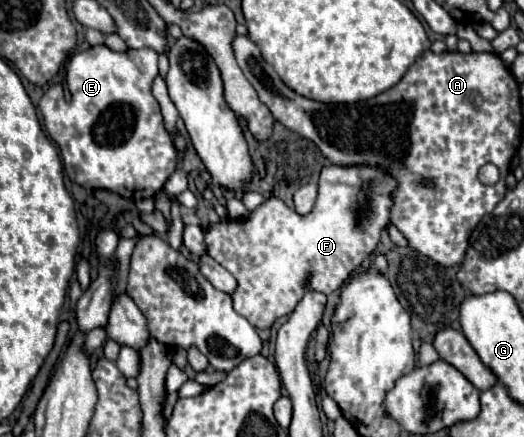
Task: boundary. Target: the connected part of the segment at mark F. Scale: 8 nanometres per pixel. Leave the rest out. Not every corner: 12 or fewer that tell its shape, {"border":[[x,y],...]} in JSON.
{"border":[[325,165],[309,215],[211,223],[233,307],[269,329],[375,251],[397,181]]}

